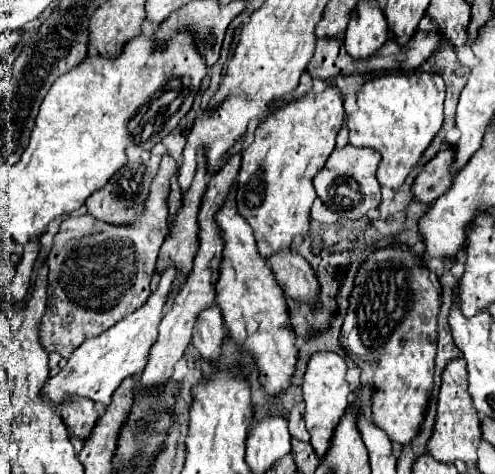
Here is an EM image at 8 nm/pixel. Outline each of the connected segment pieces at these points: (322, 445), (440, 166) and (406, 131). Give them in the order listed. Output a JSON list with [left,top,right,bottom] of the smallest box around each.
[[302,352,350,456],[412,146,456,204],[348,72,446,190]]

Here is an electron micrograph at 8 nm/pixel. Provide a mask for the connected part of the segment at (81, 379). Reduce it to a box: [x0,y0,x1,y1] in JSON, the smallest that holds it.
[44,264,178,404]

